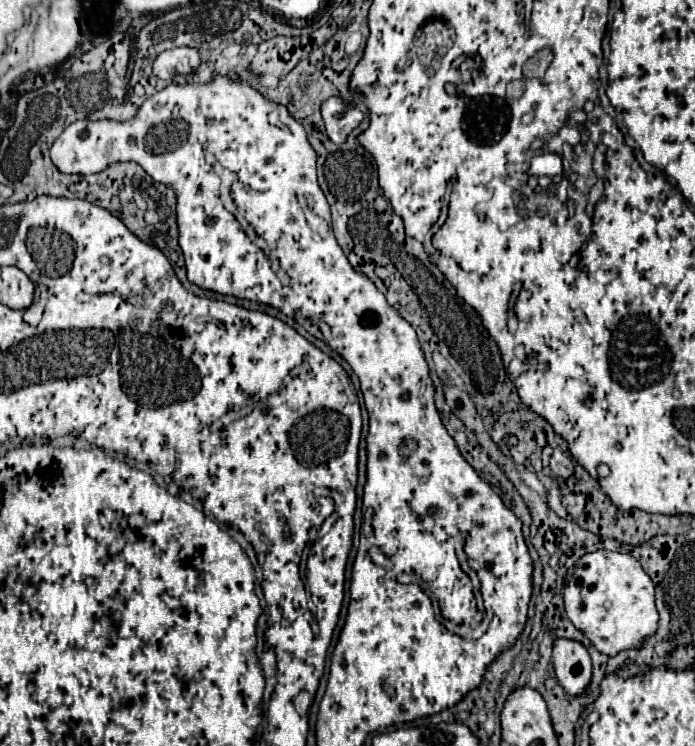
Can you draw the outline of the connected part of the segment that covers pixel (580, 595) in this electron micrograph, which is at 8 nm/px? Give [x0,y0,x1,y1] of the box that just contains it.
[565,550,657,656]

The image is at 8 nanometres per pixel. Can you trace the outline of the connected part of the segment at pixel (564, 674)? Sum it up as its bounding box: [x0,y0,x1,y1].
[553,638,591,696]

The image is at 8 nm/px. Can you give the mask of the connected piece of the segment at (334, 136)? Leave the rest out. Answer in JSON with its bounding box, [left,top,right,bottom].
[321,98,363,144]

